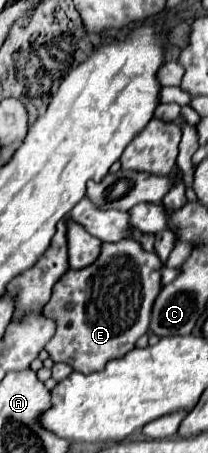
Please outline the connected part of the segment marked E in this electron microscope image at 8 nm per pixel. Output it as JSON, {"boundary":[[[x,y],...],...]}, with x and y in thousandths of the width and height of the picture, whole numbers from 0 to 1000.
{"boundary":[[[644,528],[490,536],[481,563],[433,589],[394,589],[394,598],[327,594],[260,629],[250,656],[202,682],[202,695],[269,713],[269,735],[212,766],[240,792],[260,801],[327,801],[356,819],[442,823],[529,792],[615,779],[712,731],[712,673],[731,678],[760,656],[769,598],[779,576],[740,558],[692,554]]]}

